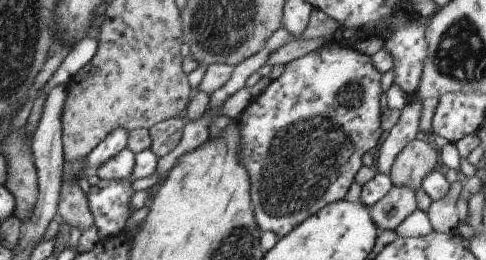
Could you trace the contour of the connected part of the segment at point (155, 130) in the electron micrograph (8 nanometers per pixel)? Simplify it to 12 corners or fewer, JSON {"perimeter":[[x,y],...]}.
{"perimeter":[[176,116],[148,129],[151,153],[167,155],[181,141],[183,123]]}

